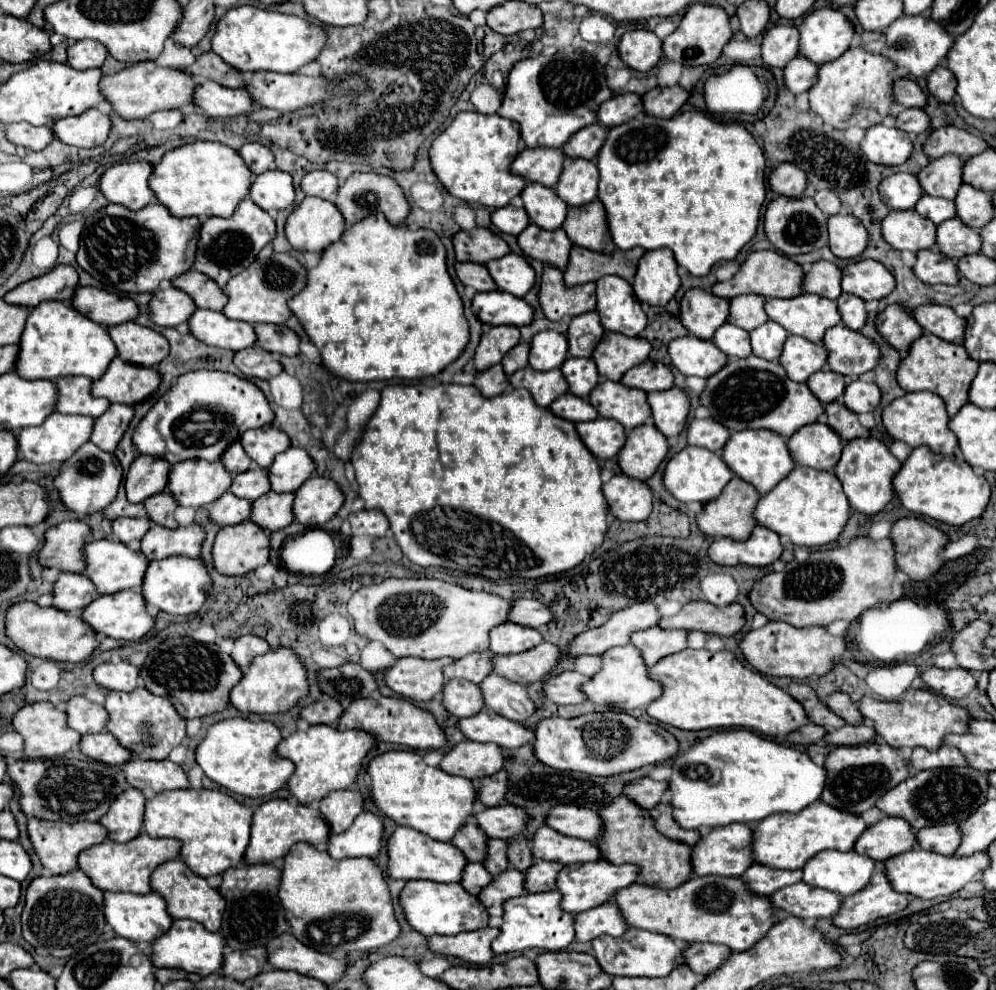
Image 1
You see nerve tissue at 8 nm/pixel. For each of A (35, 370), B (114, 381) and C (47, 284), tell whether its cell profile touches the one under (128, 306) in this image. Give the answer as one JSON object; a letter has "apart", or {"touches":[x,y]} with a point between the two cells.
{"A":{"touches":[87,316]},"B":"apart","C":{"touches":[73,294]}}

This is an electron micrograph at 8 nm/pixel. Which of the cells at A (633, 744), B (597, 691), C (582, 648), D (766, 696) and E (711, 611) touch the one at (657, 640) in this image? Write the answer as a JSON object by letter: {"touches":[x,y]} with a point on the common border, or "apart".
{"A":"apart","B":{"touches":[640,654]},"C":{"touches":[640,630]},"D":{"touches":[665,656]},"E":{"touches":[672,628]}}

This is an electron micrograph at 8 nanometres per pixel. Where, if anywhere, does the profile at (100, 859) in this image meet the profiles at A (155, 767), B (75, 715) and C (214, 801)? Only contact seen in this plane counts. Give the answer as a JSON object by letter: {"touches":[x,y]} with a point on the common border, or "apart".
{"A":"apart","B":"apart","C":{"touches":[165,837]}}

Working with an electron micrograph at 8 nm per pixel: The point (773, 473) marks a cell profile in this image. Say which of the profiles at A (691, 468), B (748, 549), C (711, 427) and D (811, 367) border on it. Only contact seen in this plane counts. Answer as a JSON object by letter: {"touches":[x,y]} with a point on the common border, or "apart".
{"A":{"touches":[727,464]},"B":"apart","C":{"touches":[726,443]},"D":"apart"}

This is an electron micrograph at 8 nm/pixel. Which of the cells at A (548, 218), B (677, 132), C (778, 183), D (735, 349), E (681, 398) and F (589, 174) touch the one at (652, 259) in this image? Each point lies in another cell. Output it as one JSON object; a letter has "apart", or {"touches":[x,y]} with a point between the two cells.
{"A":"apart","B":{"touches":[669,249]},"C":"apart","D":"apart","E":"apart","F":"apart"}

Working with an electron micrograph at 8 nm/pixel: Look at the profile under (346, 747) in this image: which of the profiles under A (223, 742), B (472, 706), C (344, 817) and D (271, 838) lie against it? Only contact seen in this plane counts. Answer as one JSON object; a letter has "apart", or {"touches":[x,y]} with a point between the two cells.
{"A":{"touches":[285,758]},"B":"apart","C":{"touches":[331,792]},"D":{"touches":[301,802]}}

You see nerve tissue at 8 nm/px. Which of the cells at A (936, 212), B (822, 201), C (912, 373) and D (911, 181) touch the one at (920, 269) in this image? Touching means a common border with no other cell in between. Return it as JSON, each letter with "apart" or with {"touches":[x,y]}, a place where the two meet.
{"A":"apart","B":"apart","C":"apart","D":"apart"}

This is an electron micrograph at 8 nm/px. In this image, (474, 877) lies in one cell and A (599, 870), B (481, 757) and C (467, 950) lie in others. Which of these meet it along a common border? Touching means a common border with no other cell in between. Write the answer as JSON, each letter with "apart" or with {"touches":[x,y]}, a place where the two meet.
{"A":"apart","B":"apart","C":"apart"}

